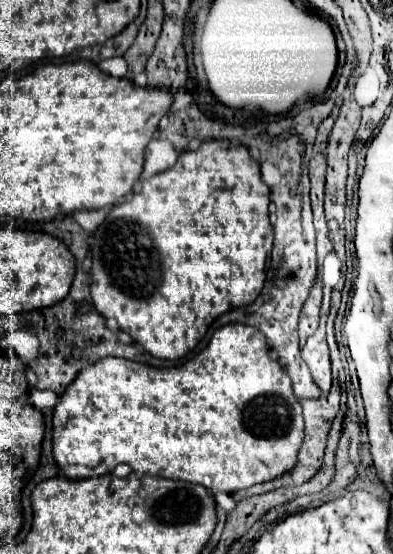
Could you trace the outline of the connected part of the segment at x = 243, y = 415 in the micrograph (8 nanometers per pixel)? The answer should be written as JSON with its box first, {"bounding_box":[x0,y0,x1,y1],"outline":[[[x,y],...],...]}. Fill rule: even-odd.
{"bounding_box":[53,324,303,494],"outline":[[[227,324],[227,326],[217,328],[213,338],[209,340],[209,344],[197,356],[193,356],[173,368],[153,368],[153,366],[145,366],[145,364],[139,364],[139,362],[133,362],[127,358],[111,358],[111,356],[101,358],[95,364],[91,364],[89,368],[83,368],[75,376],[75,380],[69,384],[69,388],[65,388],[65,392],[59,396],[59,402],[53,410],[53,418],[55,418],[55,422],[53,422],[53,458],[55,458],[57,466],[61,468],[61,472],[71,480],[101,476],[105,472],[113,472],[115,466],[119,466],[119,464],[129,464],[133,468],[133,472],[201,484],[211,494],[235,492],[235,490],[249,488],[253,484],[261,484],[261,482],[281,476],[283,472],[287,472],[295,466],[297,452],[303,442],[303,414],[301,414],[299,400],[293,394],[291,380],[285,374],[285,370],[269,356],[269,346],[267,346],[265,336],[259,330],[245,326],[245,324]]]}

